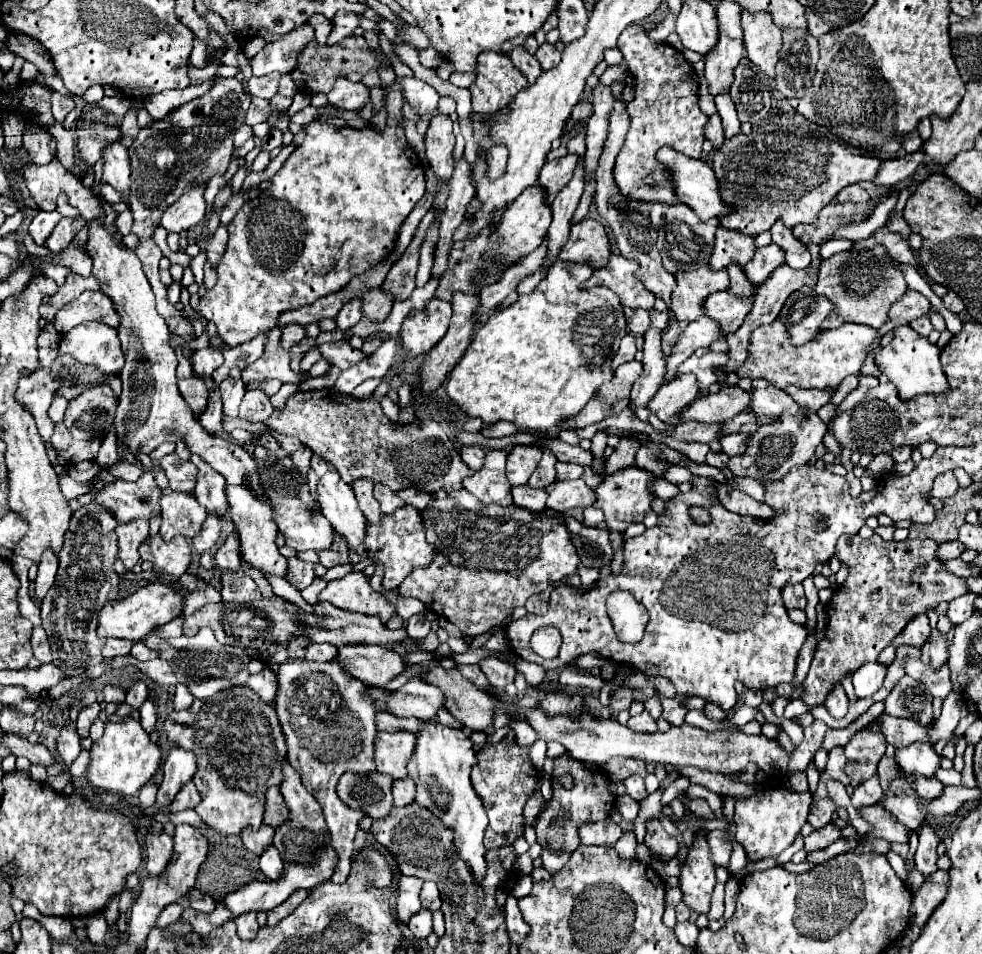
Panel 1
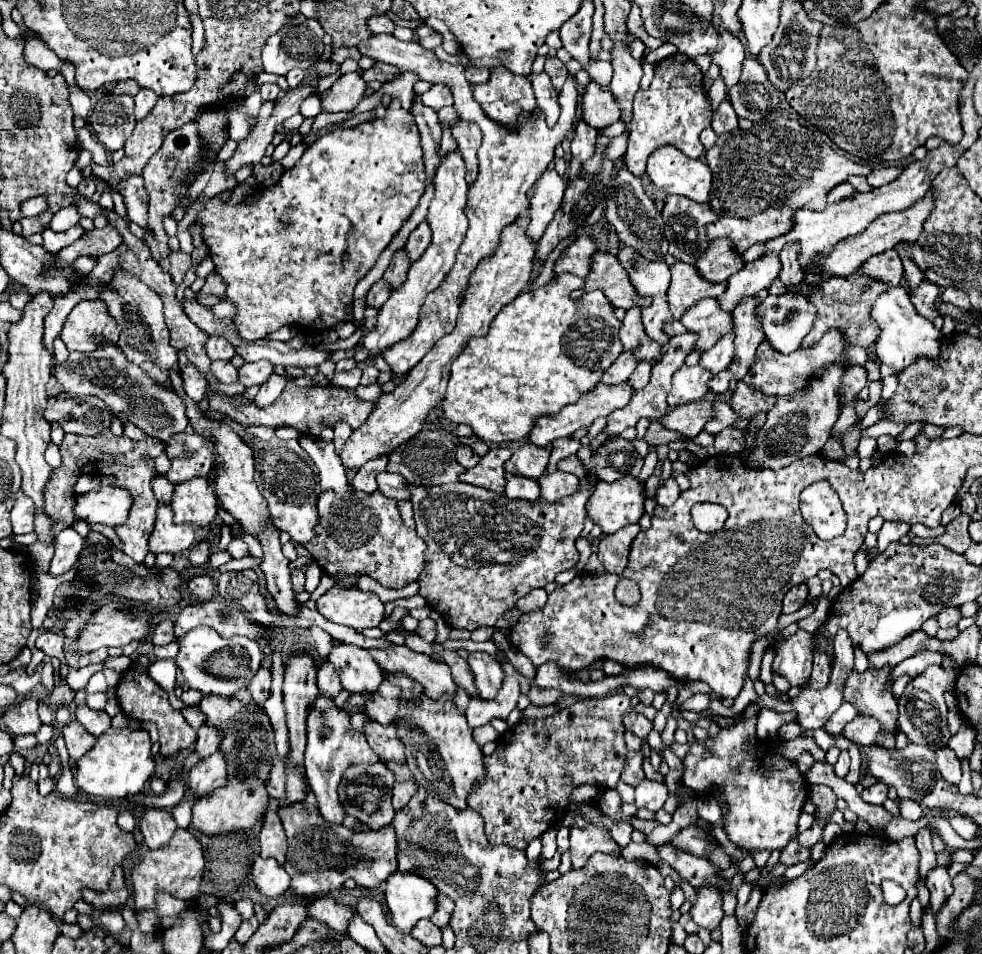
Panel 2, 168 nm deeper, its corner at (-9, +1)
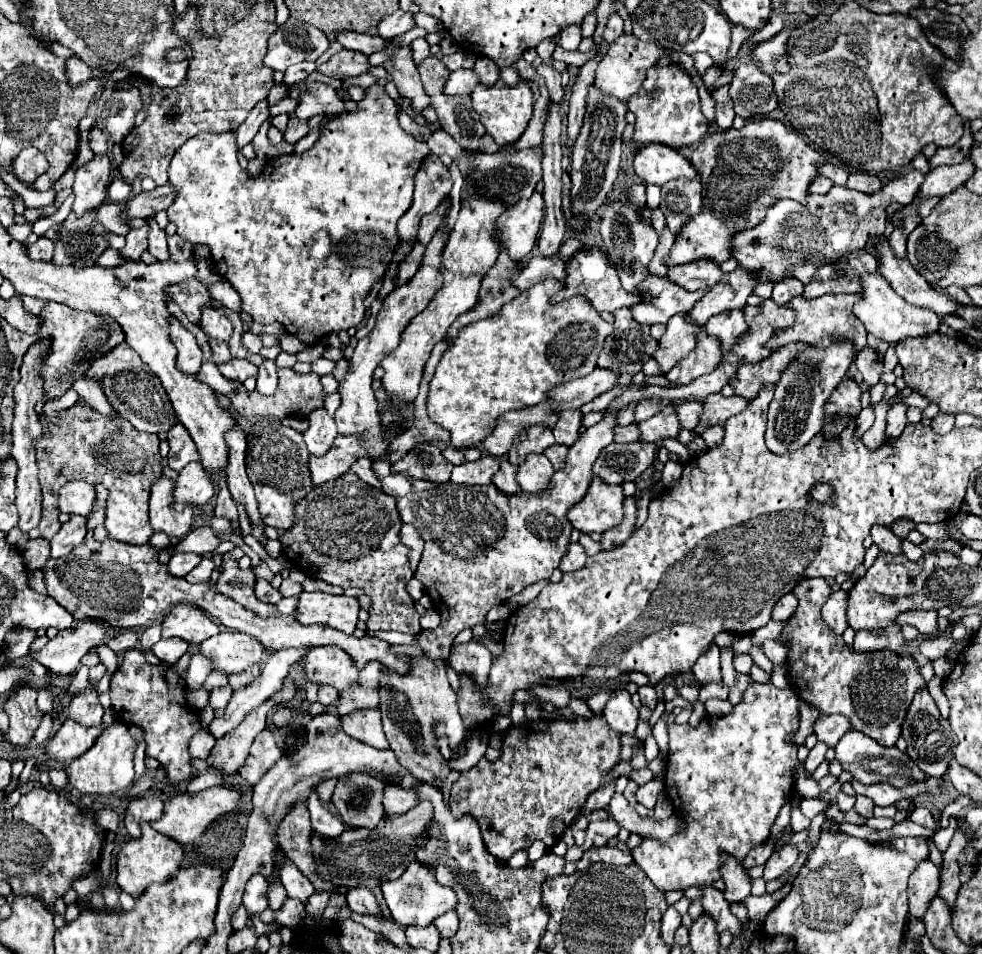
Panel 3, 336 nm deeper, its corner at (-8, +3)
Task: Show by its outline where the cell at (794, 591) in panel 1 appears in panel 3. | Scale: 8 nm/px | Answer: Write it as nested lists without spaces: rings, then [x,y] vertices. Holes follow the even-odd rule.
[[[786,593],[786,595],[776,603],[776,607],[774,607],[774,611],[772,611],[772,619],[774,619],[774,621],[776,621],[776,619],[788,621],[788,619],[794,615],[796,607],[798,607],[796,595],[794,595],[794,593]]]

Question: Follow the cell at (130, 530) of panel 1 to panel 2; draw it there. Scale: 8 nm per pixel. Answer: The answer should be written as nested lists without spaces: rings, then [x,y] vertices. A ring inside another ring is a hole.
[[[109,429],[93,435],[93,437],[81,437],[81,435],[65,435],[61,447],[61,465],[51,471],[51,481],[45,485],[45,507],[43,511],[49,517],[55,517],[55,535],[63,527],[73,525],[73,493],[75,483],[81,475],[95,473],[101,477],[113,477],[113,485],[127,489],[133,497],[131,513],[127,521],[119,527],[115,527],[115,533],[121,541],[121,551],[131,557],[135,563],[143,563],[145,555],[149,553],[149,535],[155,525],[155,509],[157,499],[151,489],[151,479],[157,477],[155,471],[155,457],[165,451],[165,443],[155,437],[145,437],[141,441],[129,439],[127,435],[113,435]]]

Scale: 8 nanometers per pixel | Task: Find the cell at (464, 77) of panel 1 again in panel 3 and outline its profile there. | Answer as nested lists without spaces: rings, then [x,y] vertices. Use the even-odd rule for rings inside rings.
[[[478,57],[472,71],[478,75],[482,85],[492,85],[494,81],[498,81],[500,67],[492,59],[488,59],[488,57]]]

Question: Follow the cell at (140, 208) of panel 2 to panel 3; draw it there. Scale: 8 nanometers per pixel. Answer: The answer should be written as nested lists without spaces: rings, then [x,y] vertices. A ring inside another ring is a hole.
[[[154,215],[146,217],[148,225],[148,251],[158,259],[158,261],[168,261],[168,245],[166,245],[166,233],[158,227]]]

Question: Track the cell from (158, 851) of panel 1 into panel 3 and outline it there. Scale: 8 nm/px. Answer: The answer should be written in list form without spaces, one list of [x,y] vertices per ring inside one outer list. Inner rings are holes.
[[[146,795],[146,797],[138,797],[130,803],[130,807],[126,809],[124,815],[124,825],[126,831],[130,833],[130,837],[140,839],[142,831],[140,831],[140,823],[142,821],[158,821],[164,813],[164,801],[156,795]]]

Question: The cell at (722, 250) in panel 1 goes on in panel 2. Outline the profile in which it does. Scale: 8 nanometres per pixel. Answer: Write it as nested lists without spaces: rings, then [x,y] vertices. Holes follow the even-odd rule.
[[[729,239],[711,241],[709,247],[695,259],[695,269],[699,269],[701,277],[711,283],[727,281],[741,267],[743,267],[741,255],[733,251]]]

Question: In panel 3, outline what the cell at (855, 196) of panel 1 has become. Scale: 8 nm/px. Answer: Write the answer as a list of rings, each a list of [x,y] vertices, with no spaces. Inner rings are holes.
[[[818,175],[818,179],[814,179],[814,185],[810,185],[810,193],[820,193],[820,195],[824,195],[824,193],[828,193],[832,187],[834,187],[834,181],[832,181],[832,179],[828,179],[828,177],[824,177],[824,175]]]

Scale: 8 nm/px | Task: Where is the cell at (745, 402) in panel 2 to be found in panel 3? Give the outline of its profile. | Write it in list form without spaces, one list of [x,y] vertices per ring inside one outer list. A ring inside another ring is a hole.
[[[722,393],[710,395],[710,399],[706,399],[706,411],[702,411],[702,423],[694,431],[700,435],[712,425],[724,425],[732,415],[744,411],[748,403],[750,401],[740,395],[732,395],[732,397],[724,397]]]

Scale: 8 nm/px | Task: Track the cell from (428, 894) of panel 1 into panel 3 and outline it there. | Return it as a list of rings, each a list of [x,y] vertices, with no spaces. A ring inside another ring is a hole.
[[[448,911],[446,915],[440,915],[438,919],[434,919],[434,925],[436,929],[440,931],[442,937],[452,937],[458,929],[458,917],[456,917],[456,911]]]

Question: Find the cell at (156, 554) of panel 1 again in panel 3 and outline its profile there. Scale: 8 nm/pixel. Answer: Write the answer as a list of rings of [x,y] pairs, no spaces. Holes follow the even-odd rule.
[[[160,477],[150,495],[150,525],[154,531],[164,531],[170,539],[184,539],[192,531],[192,515],[190,507],[186,511],[174,511],[170,507],[172,503],[172,491],[174,491],[174,481]]]

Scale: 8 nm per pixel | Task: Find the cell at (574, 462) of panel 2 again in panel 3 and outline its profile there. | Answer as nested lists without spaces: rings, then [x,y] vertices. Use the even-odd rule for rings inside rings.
[[[554,445],[554,447],[548,447],[548,451],[544,453],[548,459],[550,459],[550,463],[554,465],[554,469],[564,469],[564,465],[566,465],[566,455],[568,455],[568,447],[562,447],[562,445]]]

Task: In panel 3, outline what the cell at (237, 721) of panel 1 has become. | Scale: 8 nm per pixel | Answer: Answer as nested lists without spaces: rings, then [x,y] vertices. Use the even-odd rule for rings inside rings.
[[[222,785],[222,787],[210,787],[206,791],[200,791],[196,795],[186,795],[186,793],[176,793],[172,799],[166,799],[166,811],[164,817],[158,823],[150,823],[156,831],[162,831],[164,835],[178,839],[178,843],[192,843],[198,839],[210,823],[220,819],[226,813],[238,813],[240,811],[240,801],[242,793],[234,785]]]

